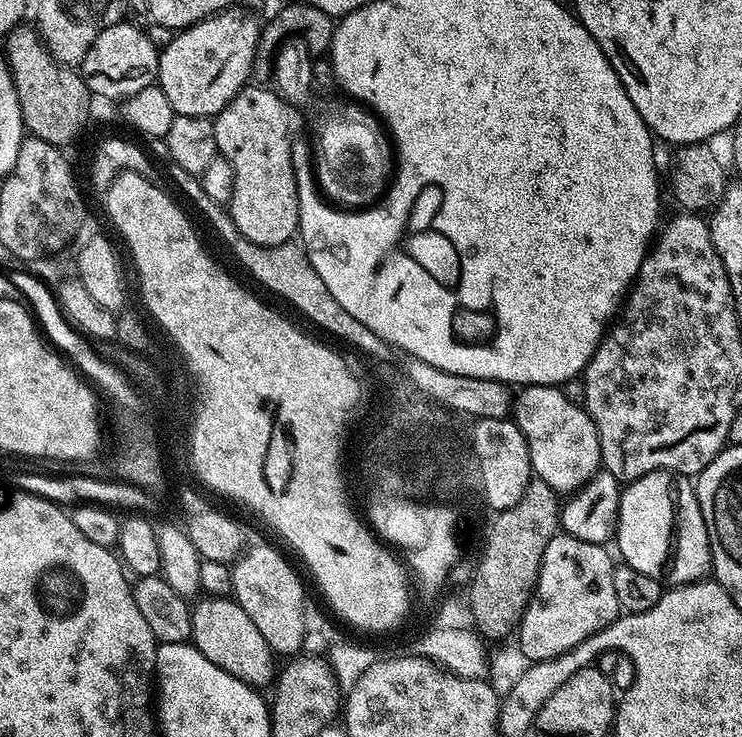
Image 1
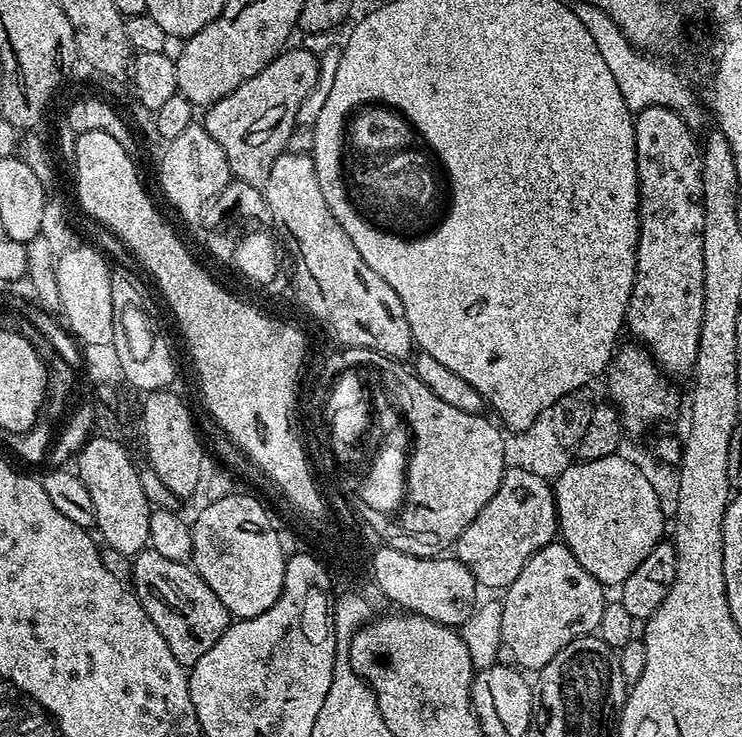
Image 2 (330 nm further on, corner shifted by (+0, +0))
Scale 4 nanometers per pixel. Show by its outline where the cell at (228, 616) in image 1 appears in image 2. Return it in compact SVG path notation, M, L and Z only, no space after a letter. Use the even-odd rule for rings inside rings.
M147 547L134 557L130 584L140 599L142 610L146 610L154 626L158 626L158 634L166 638L170 654L178 658L185 670L191 670L229 626L226 606L222 606L218 594L206 586L196 569L182 562L170 562L170 558L162 558L153 548Z

